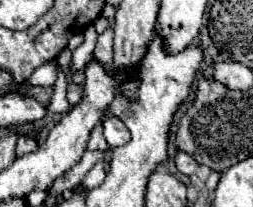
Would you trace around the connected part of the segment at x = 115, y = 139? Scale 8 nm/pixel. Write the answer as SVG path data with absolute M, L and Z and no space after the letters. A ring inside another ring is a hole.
M105 118L103 120L103 126L105 126L107 144L111 148L123 146L123 144L127 144L127 140L131 140L131 134L127 132L127 126L119 118Z

